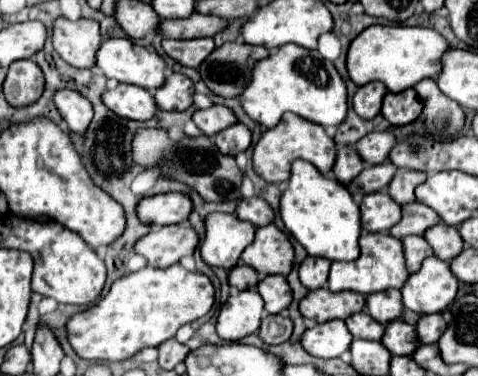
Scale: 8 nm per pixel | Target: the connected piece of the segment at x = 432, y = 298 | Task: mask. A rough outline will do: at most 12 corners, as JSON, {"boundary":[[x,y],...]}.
{"boundary":[[428,257],[402,287],[404,307],[442,313],[460,281],[448,261]]}

